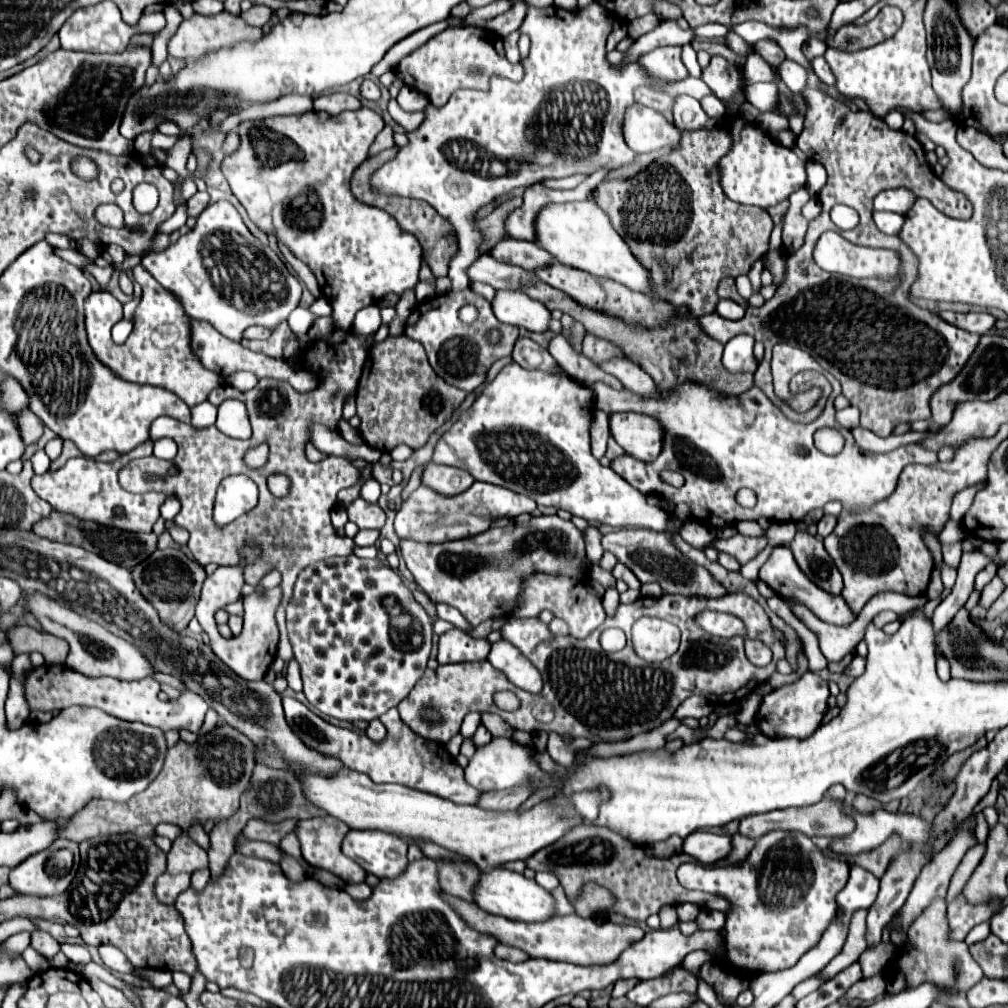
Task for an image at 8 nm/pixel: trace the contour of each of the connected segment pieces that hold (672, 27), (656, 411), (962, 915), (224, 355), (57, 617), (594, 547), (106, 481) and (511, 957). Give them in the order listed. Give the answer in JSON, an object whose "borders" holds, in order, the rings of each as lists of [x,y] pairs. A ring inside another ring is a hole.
{"borders":[[[[668,19],[668,21],[662,21],[658,23],[658,27],[646,35],[642,35],[640,39],[634,41],[634,45],[626,51],[626,57],[620,65],[628,65],[628,63],[634,63],[638,61],[640,55],[644,53],[650,53],[658,47],[666,47],[666,45],[686,45],[686,43],[692,43],[692,39],[696,37],[696,33],[692,29],[680,29],[676,25],[674,19]]],[[[592,383],[588,385],[596,395],[598,401],[598,409],[604,409],[608,413],[612,411],[640,411],[644,415],[652,415],[656,417],[664,429],[664,449],[660,453],[660,457],[652,463],[644,463],[638,461],[630,455],[618,457],[612,461],[612,469],[624,477],[632,487],[636,487],[640,493],[656,493],[664,499],[672,499],[674,503],[688,503],[694,509],[694,519],[710,525],[710,527],[726,527],[726,525],[734,525],[734,521],[740,519],[758,519],[758,517],[766,517],[766,519],[776,519],[776,521],[800,521],[802,517],[806,517],[810,511],[814,509],[822,509],[826,503],[830,501],[840,501],[842,509],[848,511],[856,511],[856,509],[868,509],[872,507],[876,501],[884,501],[888,499],[898,483],[898,475],[902,473],[902,469],[908,463],[924,463],[924,465],[932,465],[938,461],[936,453],[932,453],[930,449],[924,449],[918,443],[910,443],[910,445],[902,445],[894,451],[888,453],[864,453],[852,433],[848,429],[842,429],[836,421],[834,421],[834,405],[832,405],[832,397],[828,397],[824,413],[820,413],[818,419],[814,419],[812,423],[792,423],[788,417],[784,417],[782,411],[778,411],[778,407],[758,389],[752,387],[750,391],[746,391],[740,397],[722,397],[716,395],[714,391],[702,387],[702,385],[680,385],[676,389],[676,393],[662,393],[662,399],[644,399],[640,401],[640,395],[630,393],[628,389],[624,391],[614,391],[602,383]],[[820,427],[834,427],[838,429],[846,443],[844,449],[838,453],[838,457],[830,457],[824,455],[822,451],[816,449],[814,445],[814,431]],[[662,471],[678,471],[684,475],[686,483],[684,487],[676,489],[668,483],[664,483],[660,479]],[[748,487],[756,493],[758,503],[754,509],[744,509],[738,505],[736,501],[736,493],[738,489]]],[[[958,895],[950,905],[948,905],[948,927],[950,927],[950,939],[956,939],[956,941],[962,941],[968,931],[982,923],[982,921],[990,921],[994,909],[998,907],[998,903],[992,903],[988,907],[972,907],[972,905],[966,905],[964,897]]],[[[190,319],[190,323],[192,323],[192,351],[198,355],[198,359],[202,361],[202,365],[204,365],[206,369],[220,373],[222,377],[228,377],[228,375],[232,375],[232,373],[236,373],[236,371],[250,371],[250,373],[254,373],[258,379],[270,377],[270,379],[286,381],[288,385],[292,385],[292,387],[294,387],[296,391],[300,391],[300,393],[308,393],[308,391],[316,389],[318,381],[316,381],[316,377],[314,377],[312,371],[302,369],[302,371],[296,373],[296,371],[292,371],[292,369],[288,367],[286,361],[272,359],[272,357],[268,357],[268,355],[264,355],[264,353],[254,353],[254,351],[242,347],[242,343],[224,337],[224,335],[221,335],[216,329],[212,329],[212,325],[208,325],[208,323],[200,323],[200,321],[194,321],[194,319]]],[[[40,593],[30,595],[30,613],[38,619],[38,623],[42,625],[42,629],[46,633],[62,637],[70,643],[66,667],[76,669],[78,673],[84,673],[88,677],[106,675],[106,677],[116,677],[122,681],[138,681],[138,679],[146,679],[146,677],[152,677],[154,673],[158,673],[156,667],[148,661],[148,657],[144,657],[144,653],[140,653],[140,649],[136,649],[136,645],[108,633],[102,625],[88,621],[88,617],[80,617],[72,609],[62,607],[60,603],[56,603]]],[[[588,527],[588,529],[584,531],[584,535],[588,537],[588,539],[586,539],[588,559],[590,559],[590,563],[592,563],[592,565],[598,565],[598,563],[600,563],[600,559],[602,559],[602,553],[604,553],[601,546],[602,534],[599,529]]],[[[146,441],[138,445],[136,449],[132,449],[130,453],[124,453],[114,463],[102,463],[88,457],[74,457],[74,459],[68,459],[66,465],[54,473],[34,475],[32,489],[36,491],[38,497],[48,501],[56,511],[64,511],[64,513],[76,515],[78,519],[96,521],[96,523],[126,529],[126,531],[148,533],[152,531],[152,525],[160,517],[160,505],[168,499],[168,495],[162,491],[134,495],[122,489],[118,481],[118,473],[124,465],[128,465],[128,461],[136,457],[146,457],[146,455],[152,455],[152,441]]],[[[498,945],[496,947],[496,955],[500,959],[506,959],[506,961],[512,961],[512,963],[522,963],[522,961],[528,961],[530,955],[516,949],[516,947],[508,947],[508,945]]]]}

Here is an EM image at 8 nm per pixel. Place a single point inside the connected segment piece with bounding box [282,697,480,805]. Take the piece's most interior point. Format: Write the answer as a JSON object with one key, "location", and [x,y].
{"location":[405,758]}

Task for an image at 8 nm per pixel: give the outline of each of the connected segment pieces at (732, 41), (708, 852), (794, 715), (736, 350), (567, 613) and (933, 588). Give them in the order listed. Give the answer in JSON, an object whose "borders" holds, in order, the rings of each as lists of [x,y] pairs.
{"borders":[[[[728,33],[726,35],[726,45],[728,45],[728,49],[732,49],[740,57],[748,57],[752,53],[750,45],[740,35],[736,35],[736,33]]],[[[696,831],[684,839],[684,853],[692,855],[704,865],[714,865],[726,859],[732,851],[732,839],[728,835],[714,835],[708,831]]],[[[806,671],[796,683],[782,685],[780,689],[774,689],[762,699],[756,723],[764,735],[804,739],[812,735],[822,723],[822,717],[828,711],[828,697],[830,697],[830,691],[828,691],[826,679],[822,679],[812,671]]],[[[748,335],[732,337],[724,345],[722,363],[730,373],[754,373],[758,369],[758,361],[754,359],[754,339]]],[[[532,575],[524,581],[524,589],[520,593],[520,599],[514,609],[514,617],[538,617],[544,609],[550,609],[554,617],[560,617],[568,623],[570,635],[576,639],[588,637],[596,627],[600,627],[606,619],[606,613],[602,609],[602,601],[588,593],[588,587],[584,585],[586,577],[568,579],[568,577],[548,577],[548,575]]],[[[934,569],[932,579],[930,579],[930,585],[928,585],[928,589],[926,589],[926,597],[928,597],[928,599],[938,599],[940,593],[942,593],[942,581],[940,581],[938,571]]]]}

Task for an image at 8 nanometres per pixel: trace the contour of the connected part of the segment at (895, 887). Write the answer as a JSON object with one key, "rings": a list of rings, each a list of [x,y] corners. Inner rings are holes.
{"rings":[[[918,847],[908,849],[892,865],[886,869],[886,873],[880,879],[880,893],[874,901],[874,905],[868,909],[866,917],[866,943],[868,949],[876,947],[882,937],[884,925],[894,917],[894,913],[904,905],[908,899],[908,893],[912,891],[912,885],[916,877],[920,875],[920,869],[928,857],[924,857],[924,851]]]}

